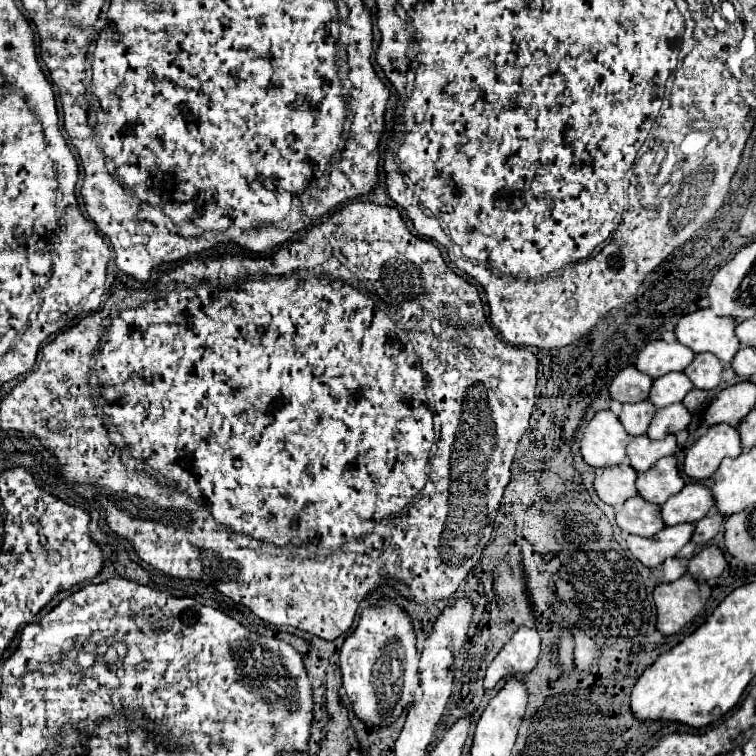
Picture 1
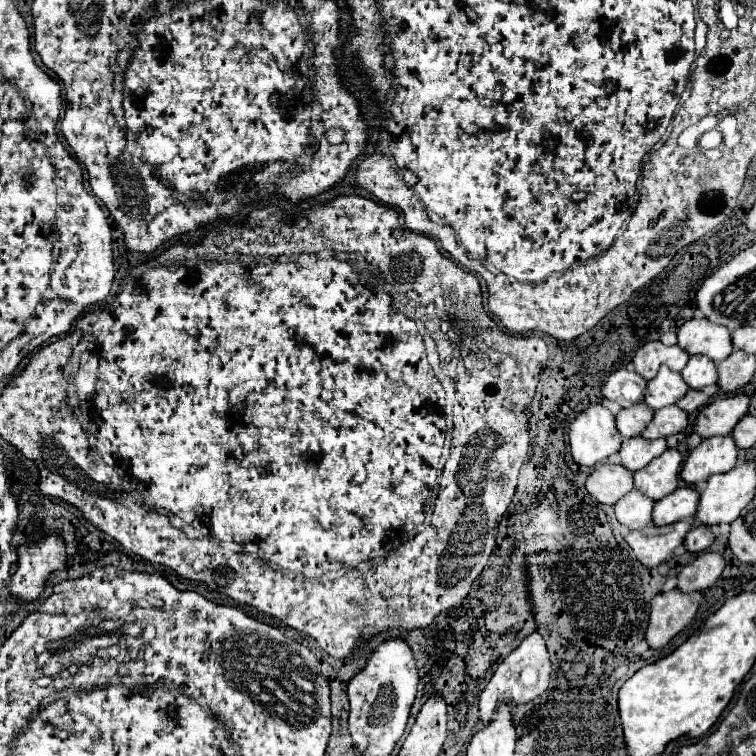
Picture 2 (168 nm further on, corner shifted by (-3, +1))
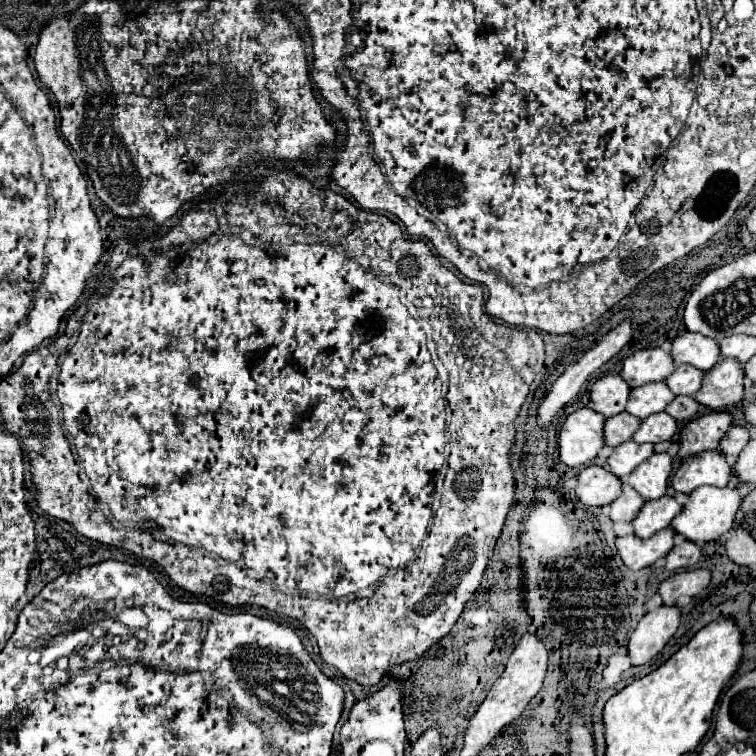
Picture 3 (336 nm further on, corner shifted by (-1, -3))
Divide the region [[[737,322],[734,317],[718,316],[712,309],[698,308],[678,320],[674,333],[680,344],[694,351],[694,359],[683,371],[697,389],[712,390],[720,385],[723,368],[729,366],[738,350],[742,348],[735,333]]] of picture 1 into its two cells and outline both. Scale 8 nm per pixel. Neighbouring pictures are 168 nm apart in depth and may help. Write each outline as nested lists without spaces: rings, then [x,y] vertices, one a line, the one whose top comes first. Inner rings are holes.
[[[698,308],[697,311],[687,313],[678,320],[674,333],[680,344],[689,347],[694,354],[710,352],[718,357],[723,366],[729,366],[738,350],[742,348],[735,333],[737,322],[734,317],[718,316],[712,309]]]
[[[710,352],[695,354],[688,368],[683,371],[697,389],[712,390],[720,385],[723,363]]]

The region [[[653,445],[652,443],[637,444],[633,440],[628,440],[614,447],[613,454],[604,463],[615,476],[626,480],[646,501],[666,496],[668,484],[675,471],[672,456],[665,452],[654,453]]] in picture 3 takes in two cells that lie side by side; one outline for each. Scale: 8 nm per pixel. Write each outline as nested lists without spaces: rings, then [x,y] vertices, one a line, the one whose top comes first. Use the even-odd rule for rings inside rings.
[[[633,440],[614,447],[613,454],[605,461],[605,466],[619,479],[625,480],[640,464],[653,456],[652,443],[637,444]]]
[[[665,452],[653,453],[649,460],[640,464],[625,480],[646,501],[657,500],[666,496],[674,471],[672,456]]]

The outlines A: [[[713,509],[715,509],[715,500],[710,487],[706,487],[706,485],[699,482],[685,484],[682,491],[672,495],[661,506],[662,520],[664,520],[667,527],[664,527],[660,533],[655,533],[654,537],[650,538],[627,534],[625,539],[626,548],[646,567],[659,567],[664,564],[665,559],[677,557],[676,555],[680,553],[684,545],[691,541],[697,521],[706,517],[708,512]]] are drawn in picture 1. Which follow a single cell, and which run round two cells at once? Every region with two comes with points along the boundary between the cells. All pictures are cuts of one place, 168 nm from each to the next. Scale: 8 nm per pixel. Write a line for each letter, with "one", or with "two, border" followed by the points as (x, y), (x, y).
A: two, border (694, 524), (692, 522), (680, 522), (667, 526)

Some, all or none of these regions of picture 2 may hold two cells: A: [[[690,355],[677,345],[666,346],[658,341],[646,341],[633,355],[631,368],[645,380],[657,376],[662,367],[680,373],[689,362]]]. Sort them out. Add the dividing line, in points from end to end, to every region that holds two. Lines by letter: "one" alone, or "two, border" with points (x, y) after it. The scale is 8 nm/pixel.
A: one

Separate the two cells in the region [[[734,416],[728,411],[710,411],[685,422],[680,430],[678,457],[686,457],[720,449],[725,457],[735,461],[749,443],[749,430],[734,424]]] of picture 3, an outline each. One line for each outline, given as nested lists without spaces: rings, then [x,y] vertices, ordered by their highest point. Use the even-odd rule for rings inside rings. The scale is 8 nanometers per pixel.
[[[710,411],[685,422],[680,430],[678,457],[686,457],[719,448],[721,438],[734,425],[734,416],[728,411]]]
[[[734,424],[725,433],[725,436],[721,438],[719,449],[725,457],[728,457],[731,461],[735,461],[747,443],[749,443],[749,430],[745,426]]]

